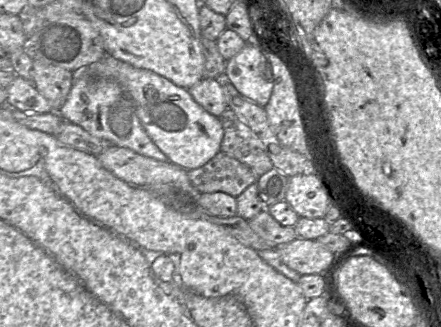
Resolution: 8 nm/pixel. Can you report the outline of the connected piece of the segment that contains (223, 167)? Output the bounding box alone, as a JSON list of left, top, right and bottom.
[188,152,260,197]

